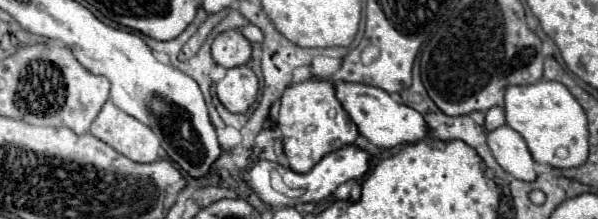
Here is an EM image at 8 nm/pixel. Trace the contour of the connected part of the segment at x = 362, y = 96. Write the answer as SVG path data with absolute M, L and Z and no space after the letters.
M335 82L337 98L341 100L343 108L351 116L351 120L359 126L359 132L377 148L391 150L399 144L415 144L429 136L429 128L419 112L411 106L395 102L385 90L369 84L349 84L349 82Z

